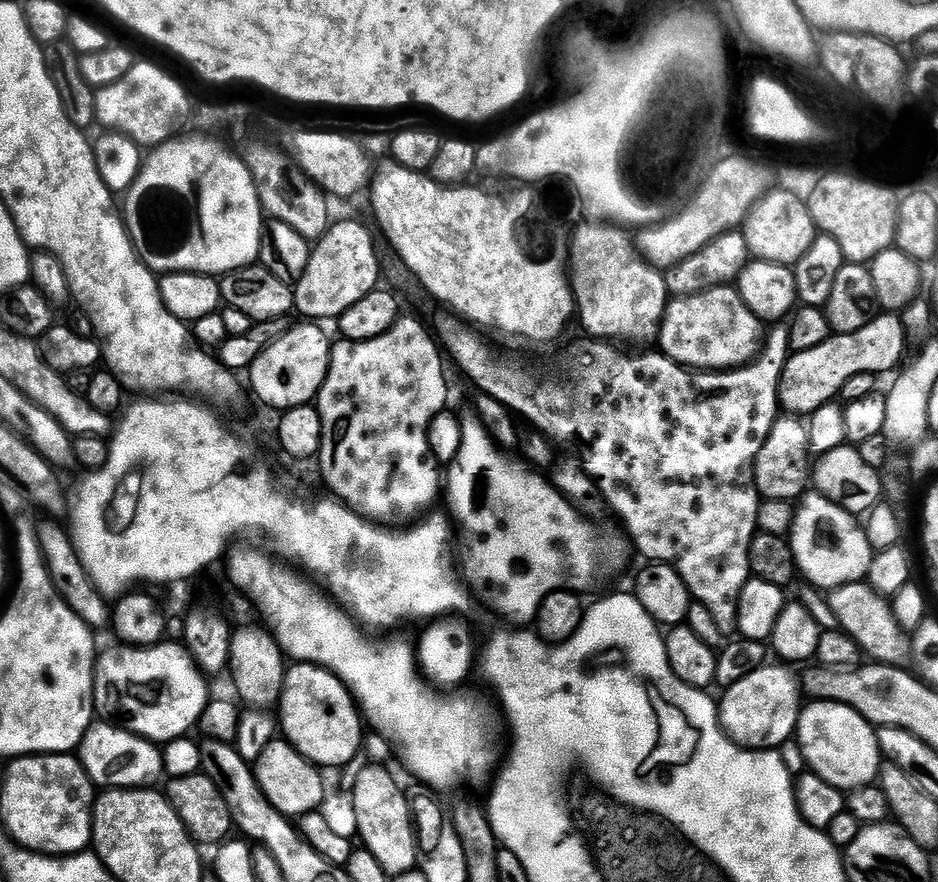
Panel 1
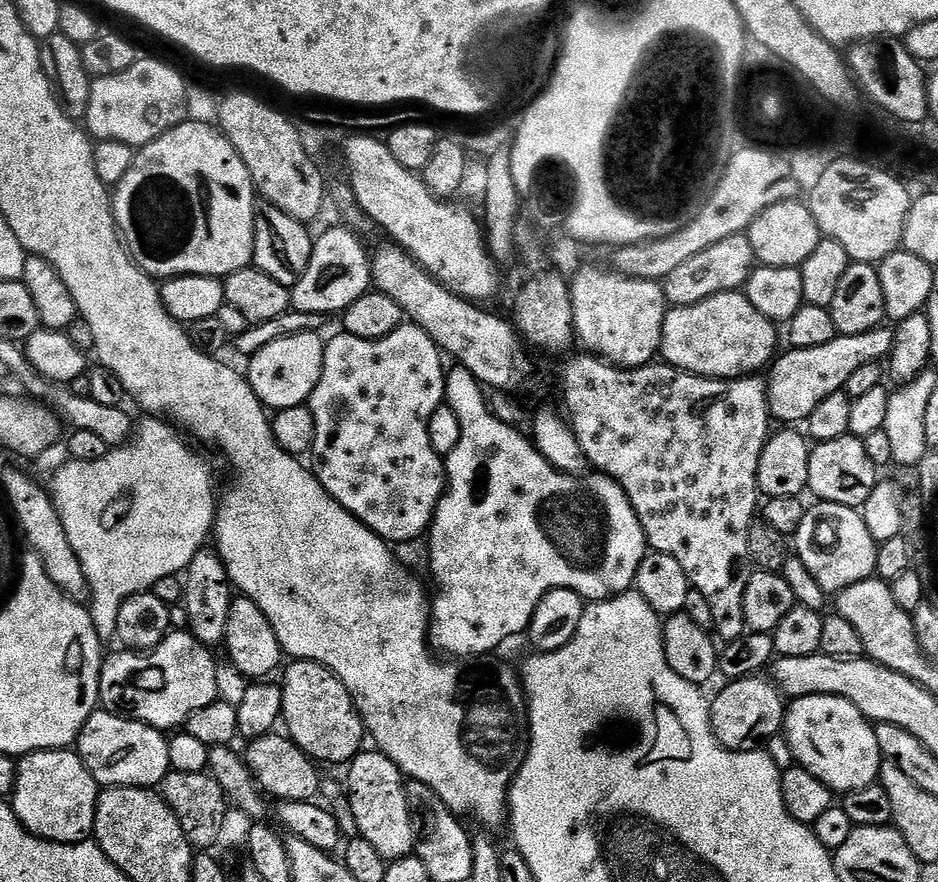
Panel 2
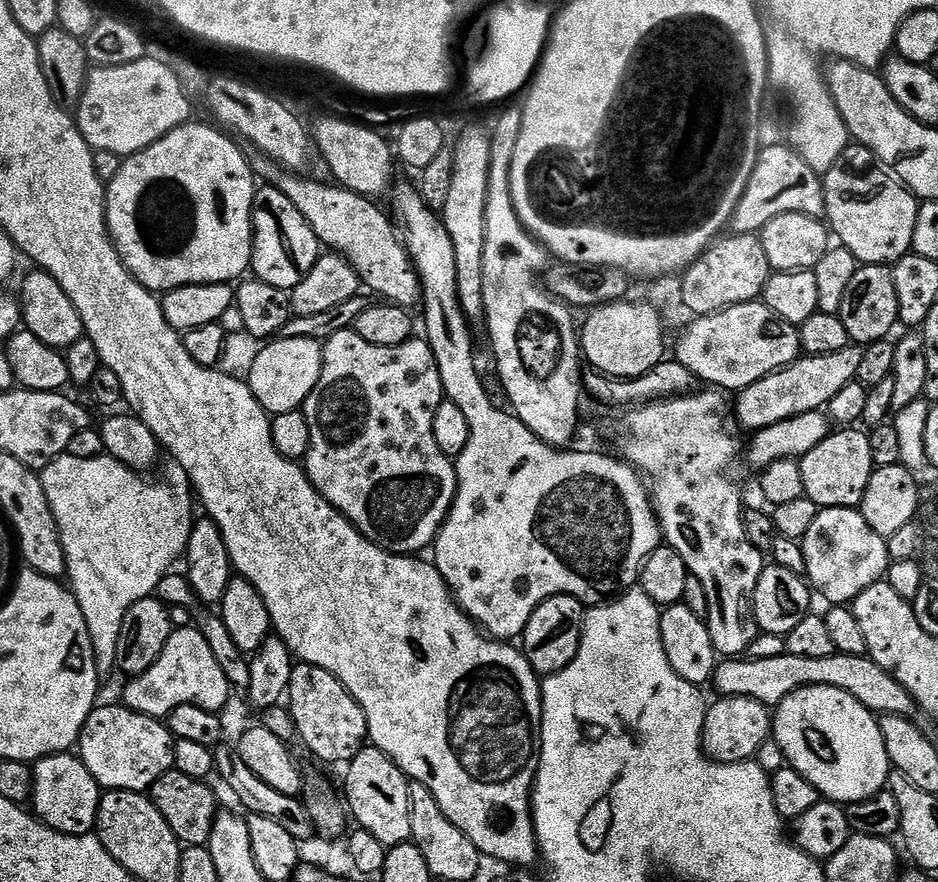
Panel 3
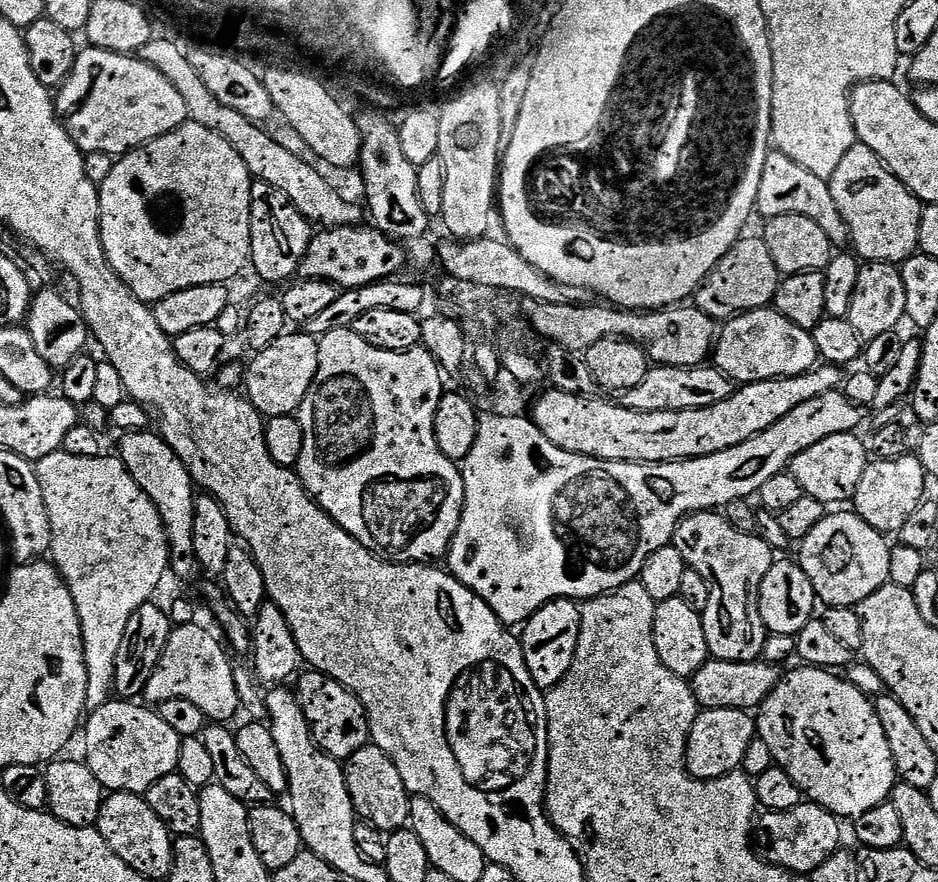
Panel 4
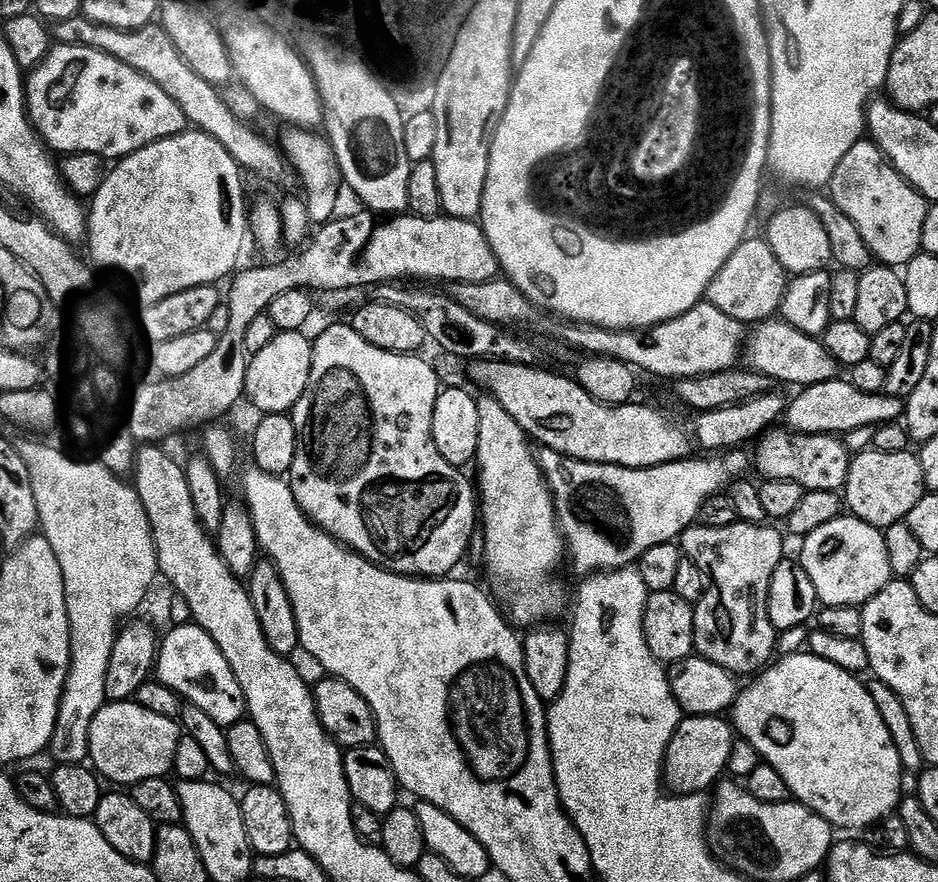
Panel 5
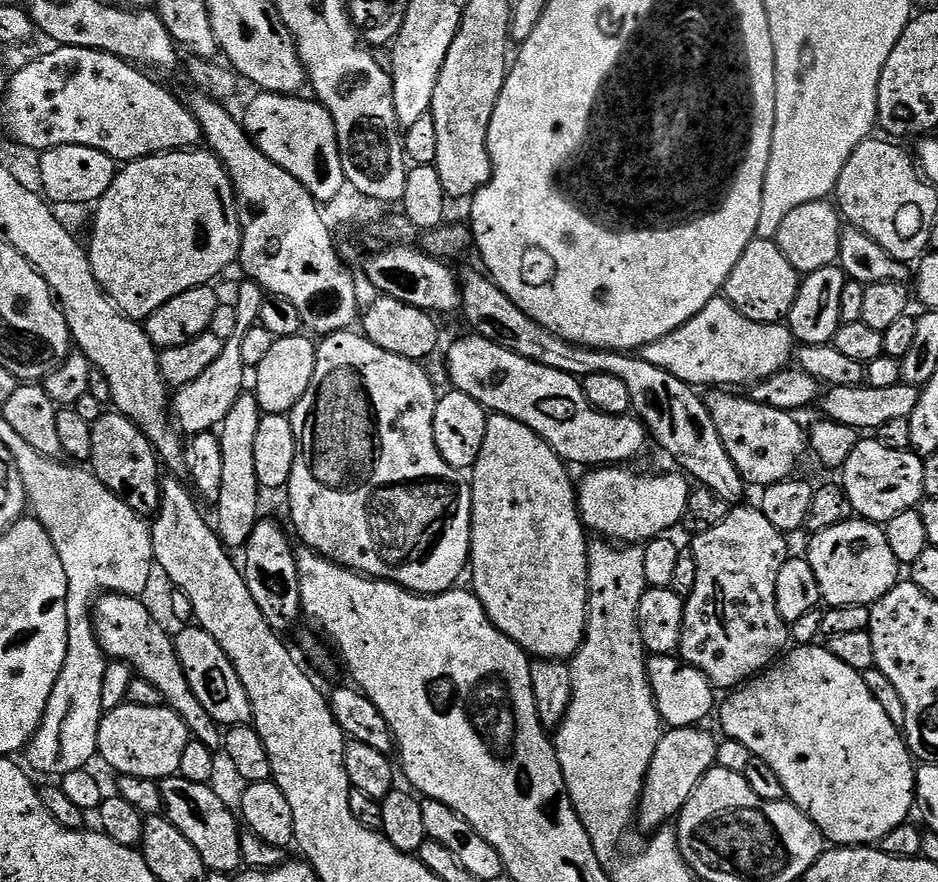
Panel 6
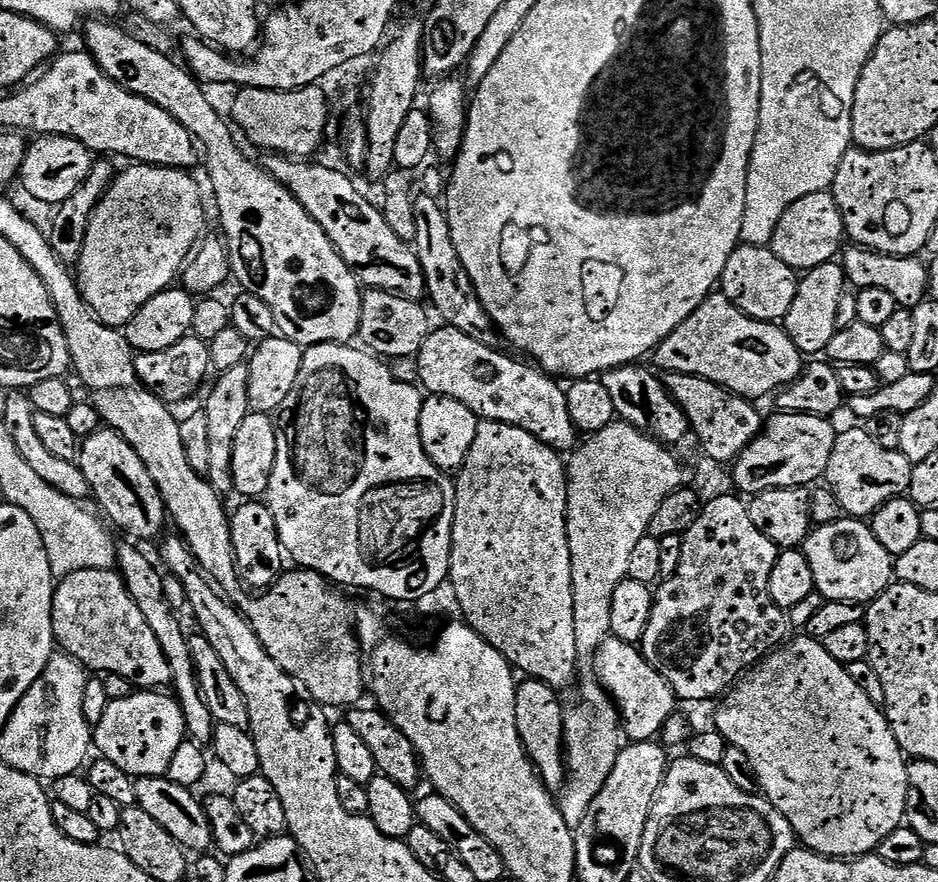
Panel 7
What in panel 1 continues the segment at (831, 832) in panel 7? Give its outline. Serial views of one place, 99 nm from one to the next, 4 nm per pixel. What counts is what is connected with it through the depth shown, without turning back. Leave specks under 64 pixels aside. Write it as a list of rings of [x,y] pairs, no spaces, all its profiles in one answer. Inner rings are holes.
[[[817,700],[803,705],[795,739],[802,746],[802,754],[811,771],[826,778],[830,786],[851,790],[877,783],[882,753],[876,733],[877,729],[868,723],[867,718],[850,706],[835,704],[833,700]]]

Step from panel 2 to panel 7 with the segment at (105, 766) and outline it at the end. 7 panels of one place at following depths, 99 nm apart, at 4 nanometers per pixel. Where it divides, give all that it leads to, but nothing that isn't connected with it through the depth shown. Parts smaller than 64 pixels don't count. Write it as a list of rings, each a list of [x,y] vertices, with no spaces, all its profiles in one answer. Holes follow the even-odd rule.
[[[136,690],[132,695],[113,700],[108,708],[99,713],[100,725],[94,728],[94,744],[103,759],[114,762],[123,772],[133,778],[142,776],[167,776],[174,754],[186,738],[188,723],[184,717],[183,703],[175,695],[167,696],[164,690]]]

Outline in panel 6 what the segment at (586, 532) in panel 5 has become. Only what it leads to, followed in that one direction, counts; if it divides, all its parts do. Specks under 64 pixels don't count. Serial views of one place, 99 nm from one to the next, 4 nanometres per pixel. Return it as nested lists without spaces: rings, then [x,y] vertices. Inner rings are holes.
[[[600,466],[589,471],[592,473],[584,481],[579,481],[578,507],[585,529],[589,533],[597,532],[600,535],[597,537],[608,542],[621,540],[637,546],[671,533],[671,528],[683,521],[689,481],[679,471],[668,472],[665,476],[639,476],[624,470],[620,466]]]

